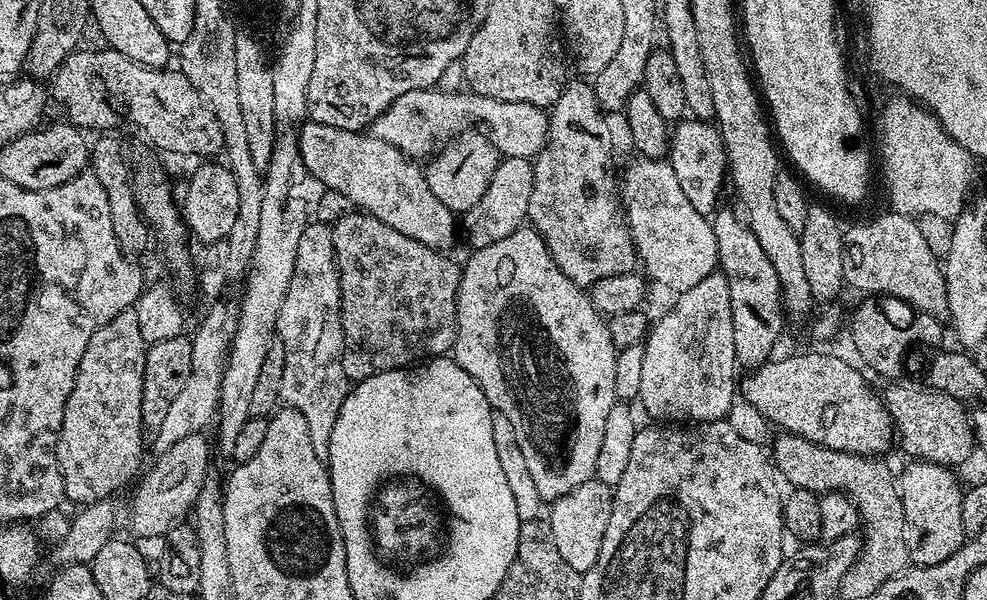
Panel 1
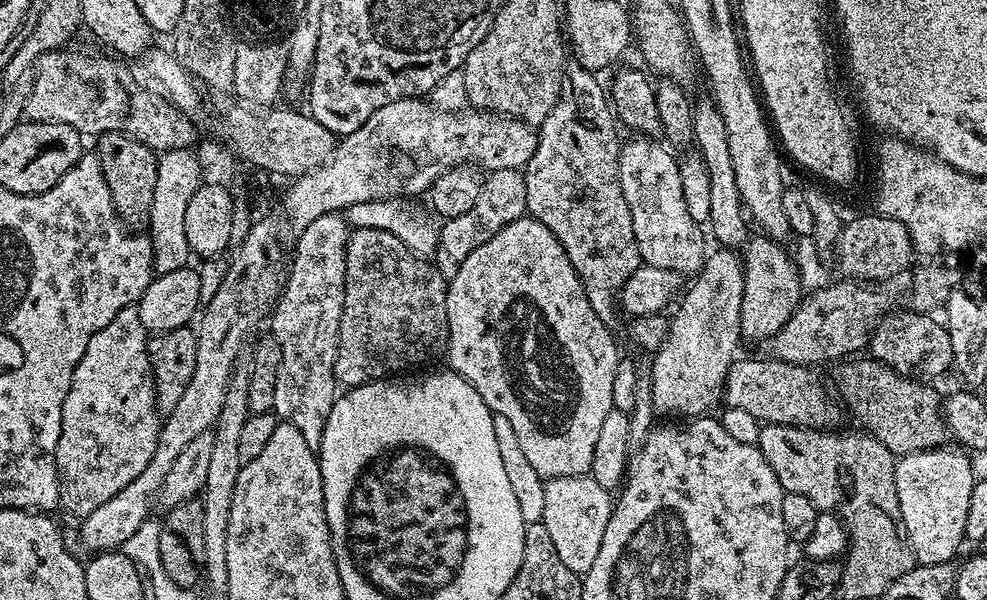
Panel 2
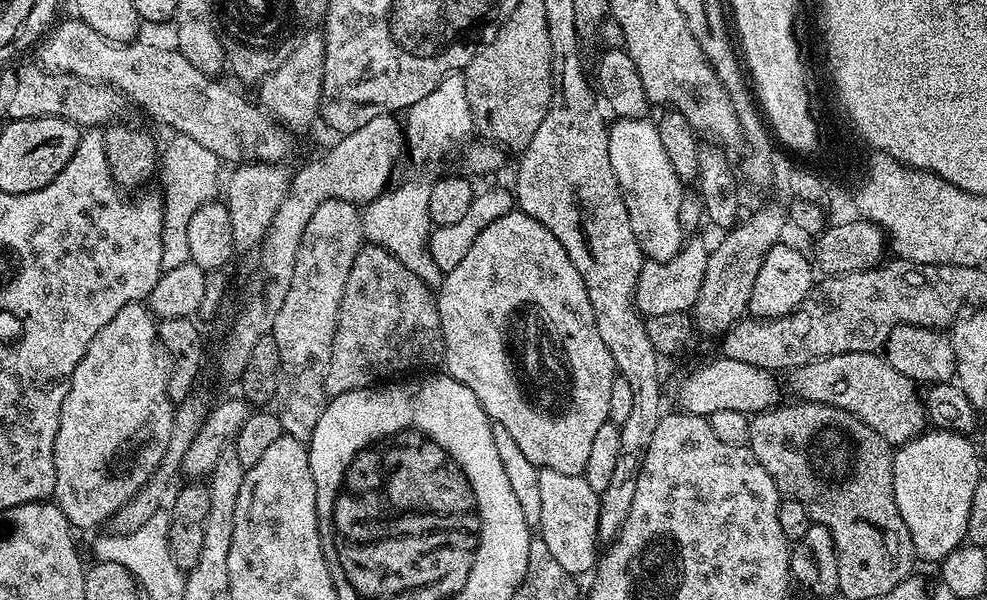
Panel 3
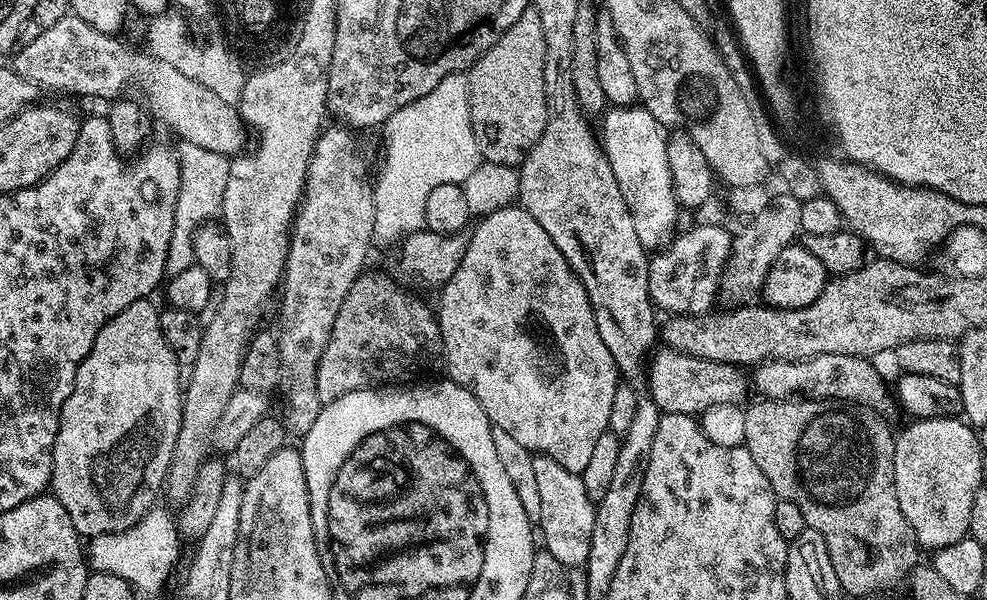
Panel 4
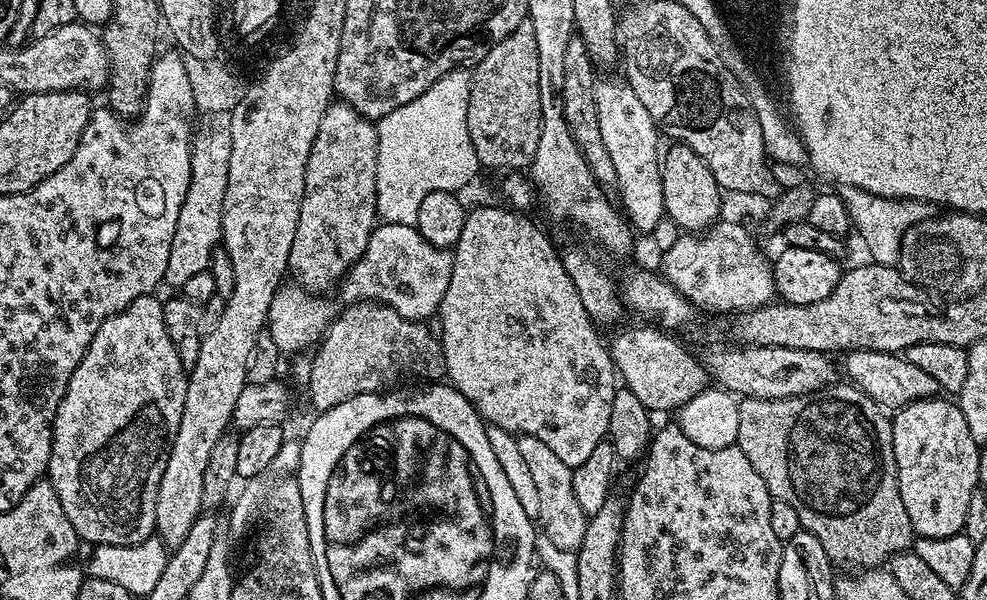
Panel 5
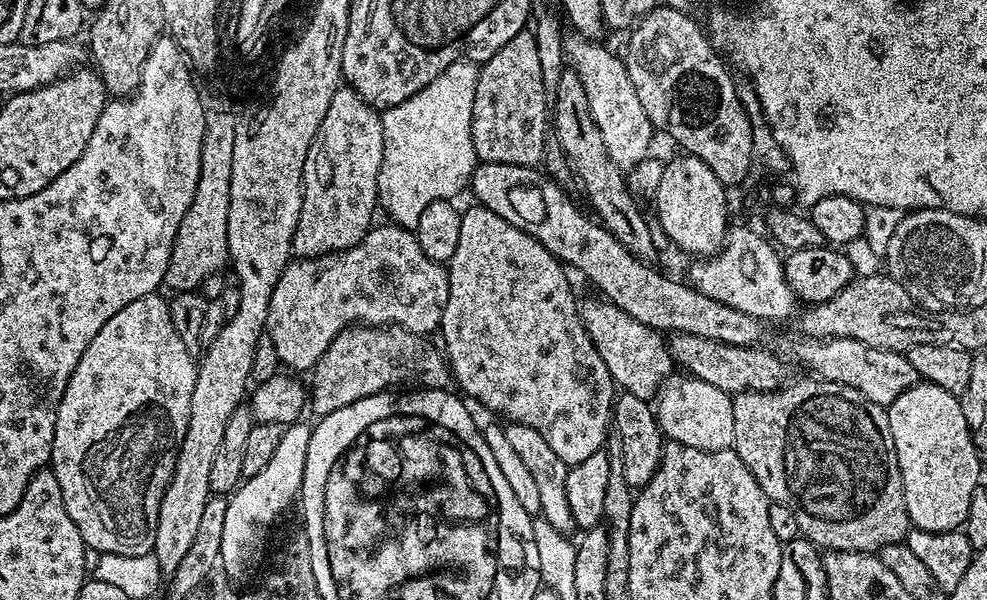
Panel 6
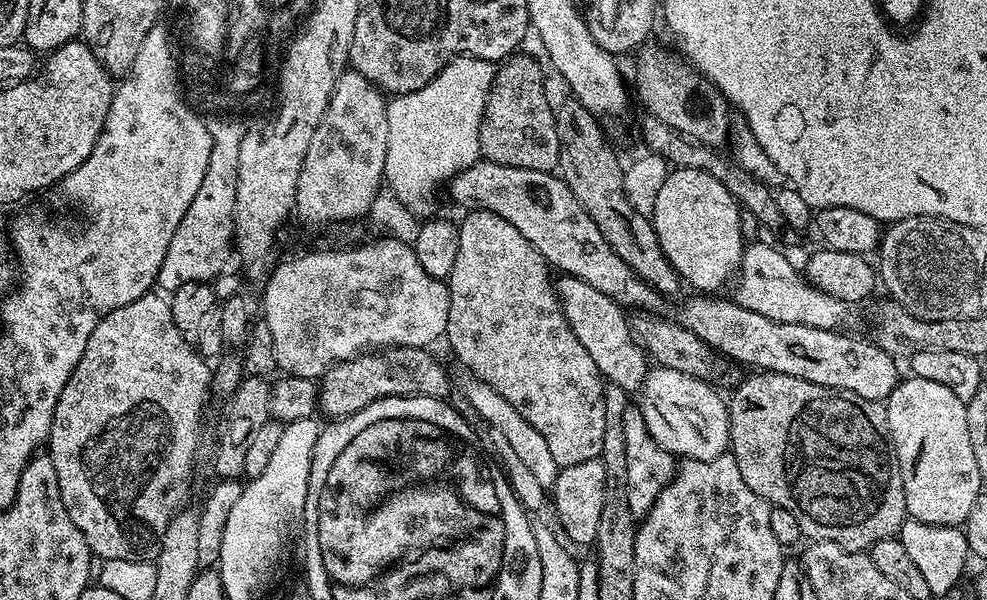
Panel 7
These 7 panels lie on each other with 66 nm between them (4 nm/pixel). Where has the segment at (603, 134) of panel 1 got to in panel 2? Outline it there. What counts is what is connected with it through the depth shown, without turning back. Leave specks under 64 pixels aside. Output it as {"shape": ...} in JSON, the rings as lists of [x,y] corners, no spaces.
{"shape":[[[572,62],[567,65],[564,81],[560,87],[558,102],[554,106],[554,110],[550,110],[550,114],[545,118],[544,123],[539,125],[537,149],[534,150],[534,156],[530,158],[527,167],[523,169],[523,173],[524,181],[526,182],[527,215],[534,217],[538,222],[542,222],[542,226],[546,226],[546,230],[550,230],[554,234],[554,238],[558,238],[558,242],[562,242],[562,250],[566,250],[566,258],[570,258],[570,262],[586,290],[586,298],[590,298],[590,306],[594,306],[594,314],[598,314],[598,318],[602,318],[604,324],[612,326],[615,325],[616,312],[618,316],[618,293],[620,287],[630,278],[630,274],[634,274],[634,270],[640,268],[642,261],[640,259],[640,251],[638,250],[638,242],[634,238],[634,222],[630,218],[630,206],[626,206],[626,194],[622,194],[622,182],[618,174],[620,145],[622,143],[621,137],[616,137],[618,120],[614,115],[614,108],[610,103],[610,96],[606,91],[605,85],[603,88],[596,81],[596,78],[598,76],[595,71],[584,69],[578,63]]]}

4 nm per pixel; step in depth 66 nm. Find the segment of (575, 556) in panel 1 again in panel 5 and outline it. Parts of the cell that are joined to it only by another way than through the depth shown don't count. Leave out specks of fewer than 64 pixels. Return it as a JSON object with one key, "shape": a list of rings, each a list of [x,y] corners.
{"shape":[[[517,435],[516,441],[538,489],[540,501],[538,524],[543,535],[560,550],[575,553],[576,549],[582,546],[582,538],[586,535],[588,515],[584,513],[582,506],[578,506],[578,497],[574,494],[573,468],[566,466],[566,462],[562,462],[562,458],[558,458],[558,454],[554,454],[554,450],[550,450],[550,446],[546,446],[546,442],[541,442],[539,438]]]}

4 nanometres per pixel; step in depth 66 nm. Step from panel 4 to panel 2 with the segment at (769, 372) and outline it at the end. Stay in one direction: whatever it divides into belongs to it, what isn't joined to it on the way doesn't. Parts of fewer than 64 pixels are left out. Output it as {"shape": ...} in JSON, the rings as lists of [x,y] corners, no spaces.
{"shape":[[[852,358],[839,365],[835,395],[848,403],[849,410],[860,419],[859,427],[863,431],[882,442],[882,446],[897,458],[949,443],[942,396],[932,389],[931,383],[898,374],[890,366],[871,358],[856,359],[860,358]]]}

